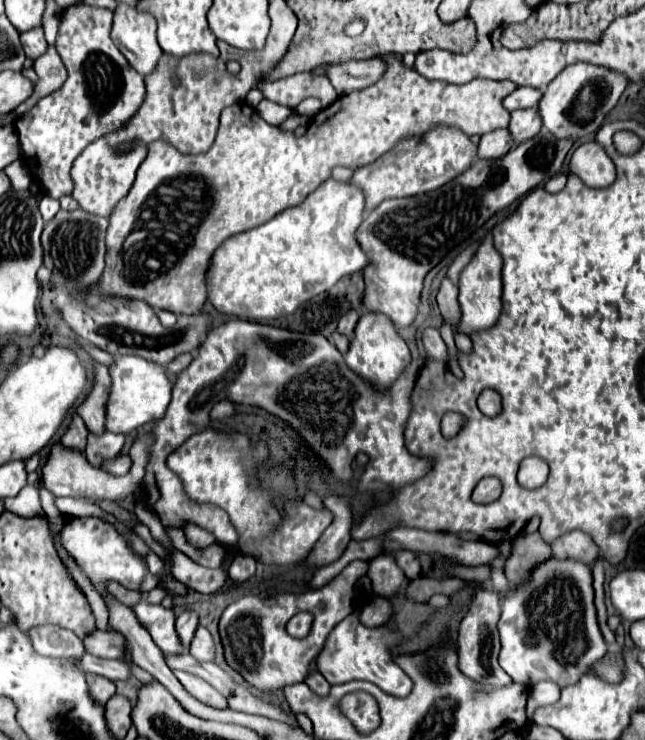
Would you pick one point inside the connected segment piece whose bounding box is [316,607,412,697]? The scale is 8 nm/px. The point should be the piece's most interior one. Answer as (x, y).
(352, 651)

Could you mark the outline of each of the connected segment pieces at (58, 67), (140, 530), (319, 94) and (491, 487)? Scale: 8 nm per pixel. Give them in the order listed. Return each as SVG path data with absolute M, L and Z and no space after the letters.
M50 45L48 47L48 51L42 55L42 57L38 57L36 61L34 61L34 69L36 69L36 73L38 73L38 83L34 85L34 93L32 93L32 97L28 99L28 101L24 101L22 105L18 105L16 107L16 115L24 115L28 109L32 109L42 97L46 97L48 93L52 93L52 91L56 91L64 81L66 81L66 67L64 67L64 63L62 63L62 59L60 59L60 55L58 55L58 51L56 51L56 47L54 45Z
M136 521L134 529L132 529L140 539L144 539L144 543L156 553L160 555L164 561L170 563L172 567L172 575L182 581L184 585L190 585L194 591L198 593L216 593L228 579L224 569L204 569L200 565L196 565L192 559L188 559L186 555L182 555L178 549L166 549L164 545L160 545L148 531L148 527L140 521Z
M290 75L270 83L258 83L258 89L262 89L266 99L286 107L296 107L308 97L320 99L322 107L328 107L338 99L330 81L320 75Z
M486 477L476 485L472 493L472 501L474 503L492 503L500 497L500 493L502 493L502 483L496 477Z

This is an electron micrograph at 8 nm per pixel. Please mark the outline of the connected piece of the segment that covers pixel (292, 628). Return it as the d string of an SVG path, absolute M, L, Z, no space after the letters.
M300 611L298 615L294 615L294 617L288 621L286 631L288 631L292 637L302 639L302 637L306 637L306 635L310 633L310 629L312 629L312 621L314 621L314 615L312 615L312 613L308 613L308 611Z

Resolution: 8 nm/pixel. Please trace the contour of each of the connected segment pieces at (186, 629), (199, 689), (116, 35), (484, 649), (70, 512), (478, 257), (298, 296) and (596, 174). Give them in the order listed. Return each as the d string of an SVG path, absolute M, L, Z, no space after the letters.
M184 611L184 613L176 619L176 631L178 631L180 643L182 643L184 647L190 645L196 627L198 627L198 615L192 613L192 611Z
M174 671L176 679L184 685L184 689L196 697L198 701L210 705L210 707L216 707L216 709L226 709L228 703L224 699L224 695L220 695L210 683L206 683L204 679L192 675L192 673L186 673L186 671Z
M118 3L114 9L112 41L140 75L150 73L162 55L156 41L156 19L126 3Z
M480 589L472 597L472 605L464 619L460 621L460 637L458 637L458 667L460 671L470 677L472 681L478 681L480 685L492 685L492 687L506 687L512 683L508 673L498 665L498 653L500 653L500 637L496 623L500 619L500 599L490 589Z
M59 497L55 499L55 505L66 516L85 517L89 515L103 517L103 511L85 499L71 497Z
M492 230L487 234L482 245L478 247L476 255L472 257L472 261L464 267L464 271L460 273L460 293L458 293L458 305L460 305L460 321L456 331L470 335L472 332L481 331L492 327L496 323L496 319L500 317L502 311L502 257L494 247L492 238Z
M334 179L324 181L316 191L312 191L300 205L280 211L270 221L230 237L222 247L218 247L210 259L206 271L208 301L216 311L234 315L254 322L268 322L294 313L310 297L324 293L334 287L344 275L352 275L366 267L366 253L354 241L354 231L362 223L364 195L350 183L338 183Z
M596 141L584 143L572 153L570 173L580 177L588 187L608 187L616 179L612 159Z

